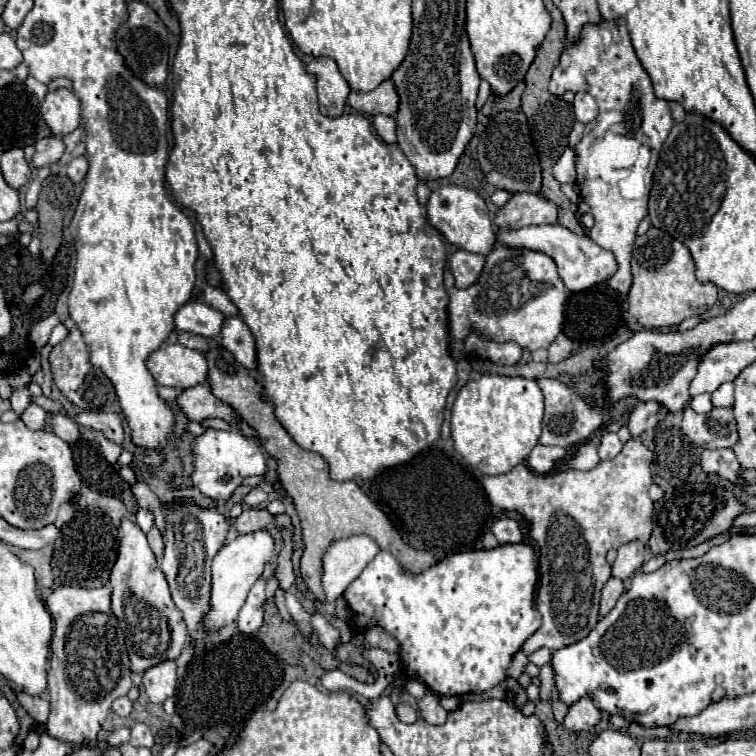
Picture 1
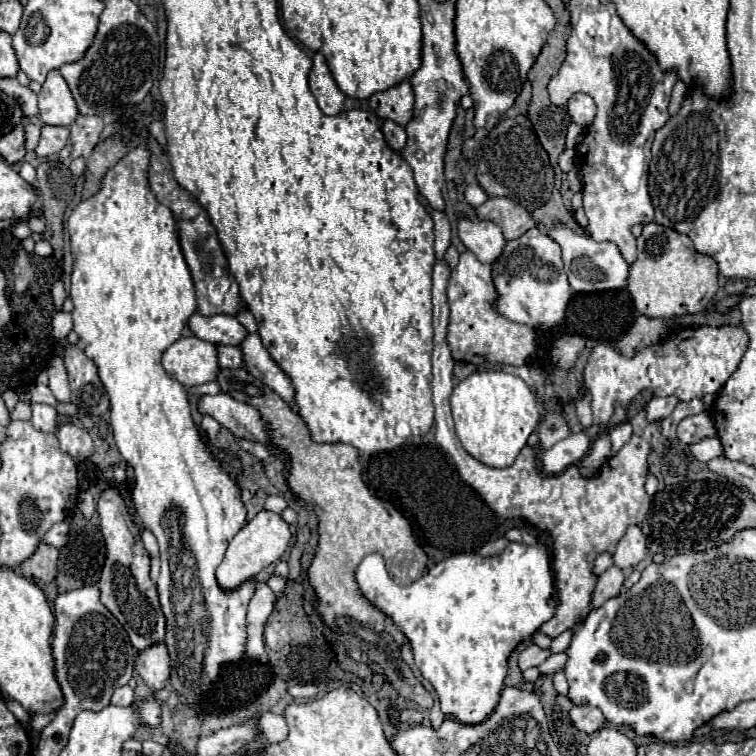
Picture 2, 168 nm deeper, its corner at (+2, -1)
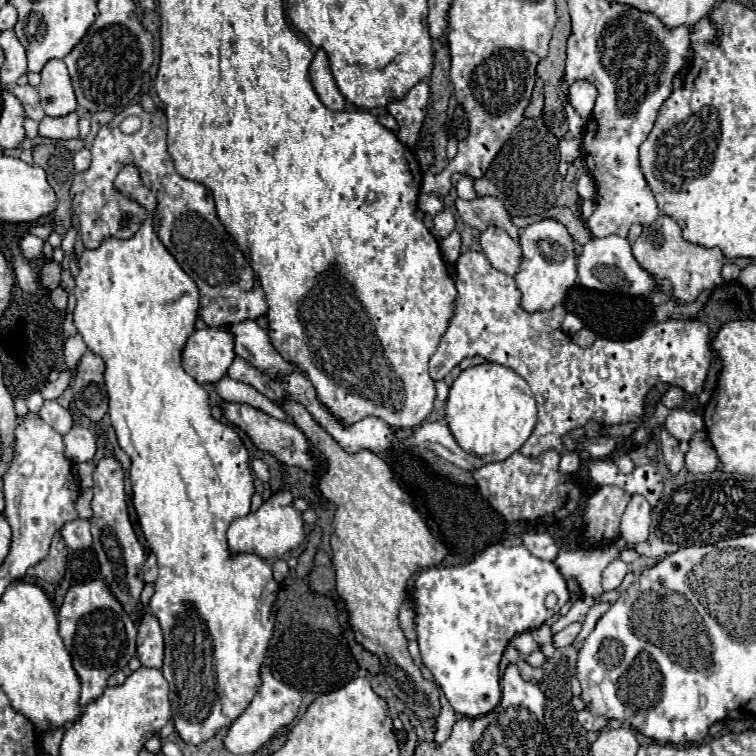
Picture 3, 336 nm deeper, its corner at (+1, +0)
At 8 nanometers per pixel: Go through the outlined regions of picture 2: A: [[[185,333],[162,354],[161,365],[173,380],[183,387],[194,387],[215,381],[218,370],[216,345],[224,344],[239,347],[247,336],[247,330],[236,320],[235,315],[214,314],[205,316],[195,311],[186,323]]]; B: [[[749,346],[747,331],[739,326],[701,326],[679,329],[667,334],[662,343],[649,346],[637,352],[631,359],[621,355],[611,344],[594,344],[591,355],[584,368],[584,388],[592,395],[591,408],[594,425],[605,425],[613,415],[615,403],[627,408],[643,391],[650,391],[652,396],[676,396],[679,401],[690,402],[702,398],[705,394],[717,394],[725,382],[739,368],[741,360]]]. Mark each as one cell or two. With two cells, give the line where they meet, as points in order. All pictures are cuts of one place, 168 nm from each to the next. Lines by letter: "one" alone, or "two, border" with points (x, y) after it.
A: two, border (187, 333), (210, 341), (215, 345)
B: one

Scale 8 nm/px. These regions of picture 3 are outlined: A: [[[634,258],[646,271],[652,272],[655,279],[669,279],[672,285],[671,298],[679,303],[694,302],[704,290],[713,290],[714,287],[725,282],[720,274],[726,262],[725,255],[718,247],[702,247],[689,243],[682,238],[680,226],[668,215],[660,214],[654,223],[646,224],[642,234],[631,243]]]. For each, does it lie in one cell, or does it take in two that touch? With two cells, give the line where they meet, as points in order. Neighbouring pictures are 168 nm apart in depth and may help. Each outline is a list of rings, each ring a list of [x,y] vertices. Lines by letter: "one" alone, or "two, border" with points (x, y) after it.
A: one

